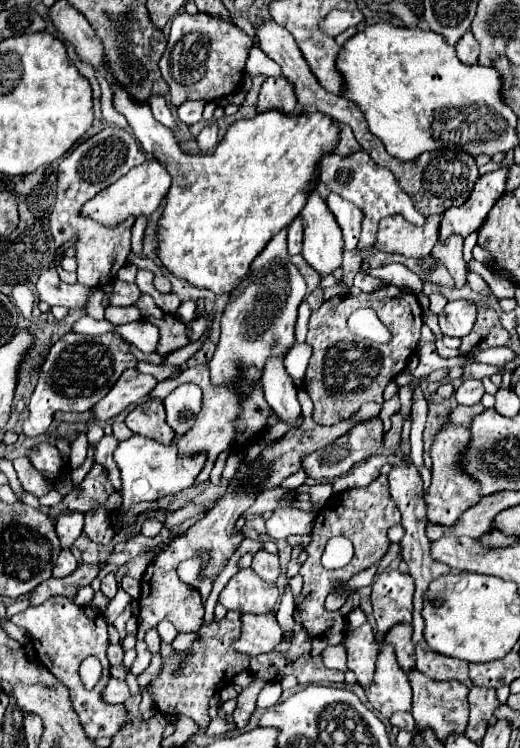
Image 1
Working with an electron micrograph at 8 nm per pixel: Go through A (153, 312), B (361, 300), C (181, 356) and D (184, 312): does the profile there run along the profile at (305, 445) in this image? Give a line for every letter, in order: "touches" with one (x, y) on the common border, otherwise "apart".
A: apart
B: touches (312, 411)
C: apart
D: apart

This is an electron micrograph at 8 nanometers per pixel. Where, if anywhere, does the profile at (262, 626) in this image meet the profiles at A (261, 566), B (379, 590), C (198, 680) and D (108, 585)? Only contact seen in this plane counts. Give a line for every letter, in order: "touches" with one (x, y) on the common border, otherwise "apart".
A: apart
B: apart
C: touches (236, 639)
D: apart

